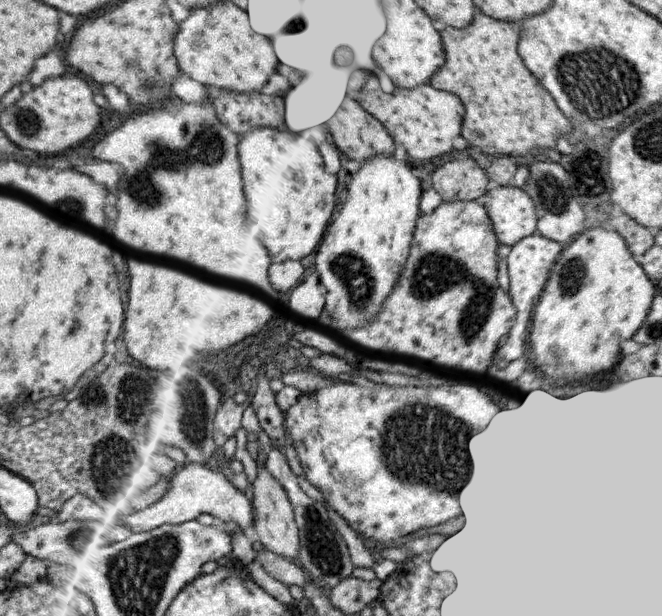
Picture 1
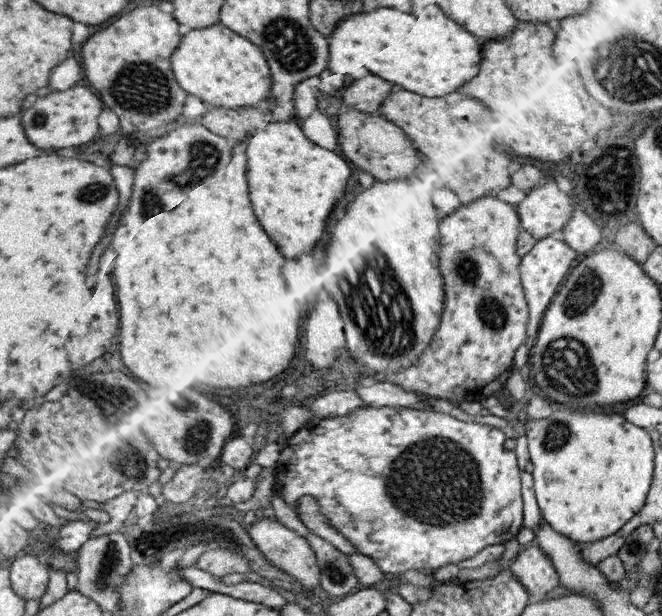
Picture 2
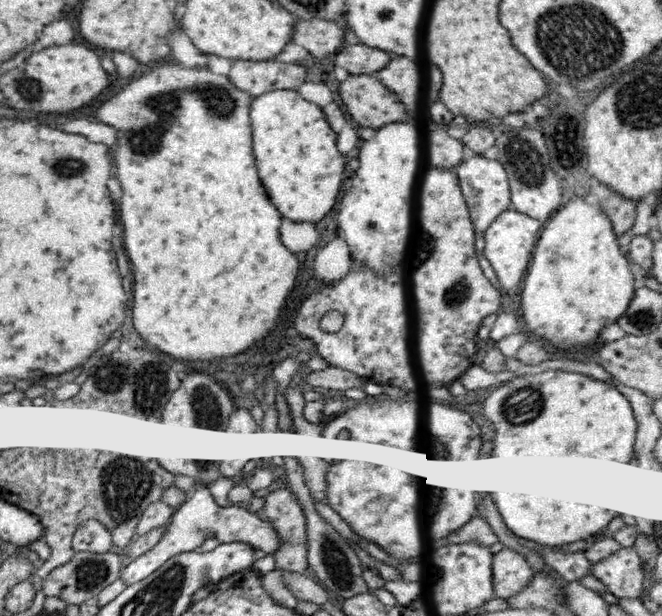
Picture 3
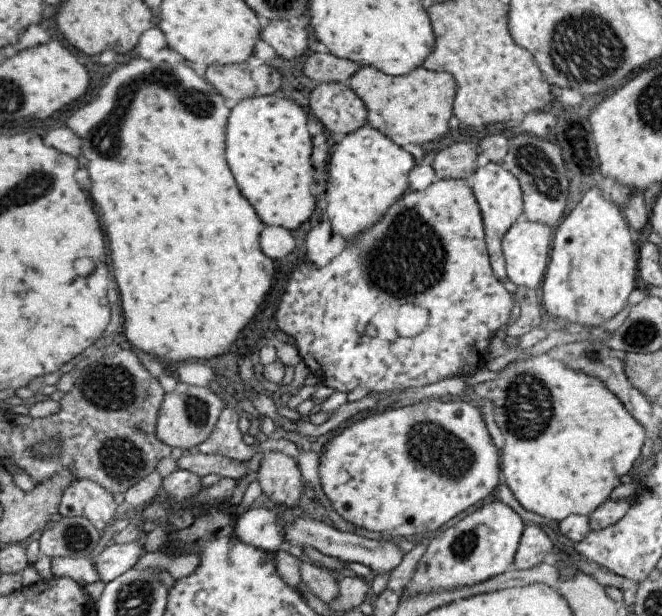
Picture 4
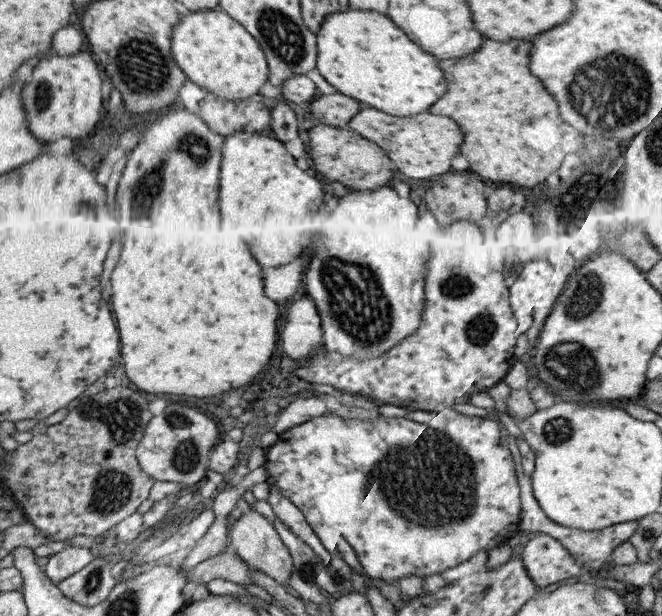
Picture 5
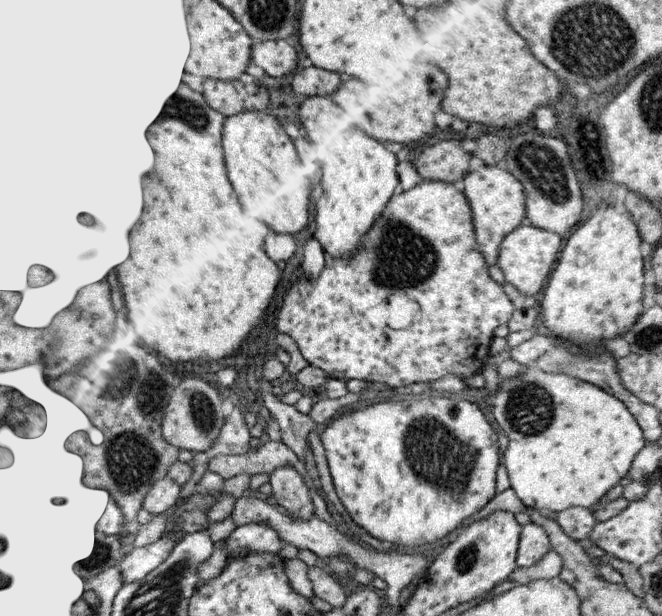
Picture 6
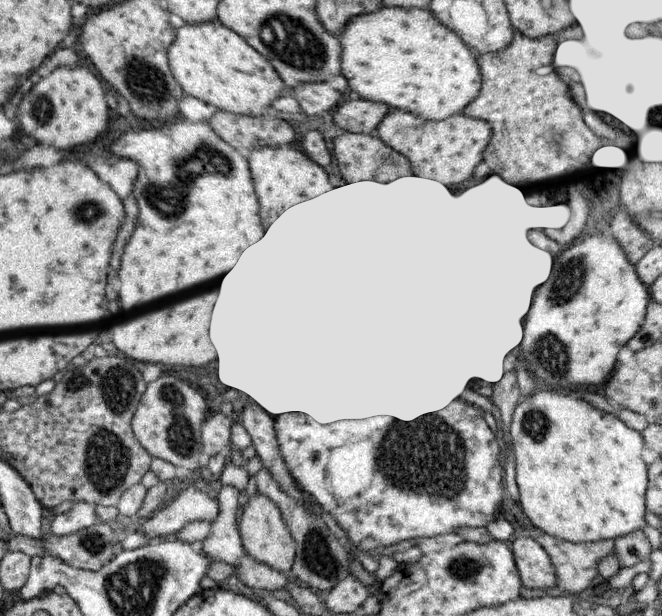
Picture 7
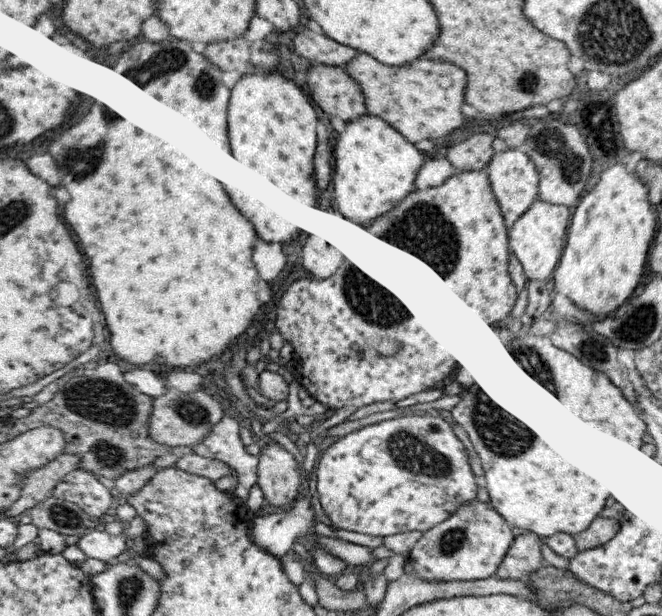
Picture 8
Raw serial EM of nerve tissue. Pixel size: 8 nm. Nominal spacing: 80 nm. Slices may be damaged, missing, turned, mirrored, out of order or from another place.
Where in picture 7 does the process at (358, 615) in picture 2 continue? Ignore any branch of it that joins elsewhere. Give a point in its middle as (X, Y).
(348, 596)

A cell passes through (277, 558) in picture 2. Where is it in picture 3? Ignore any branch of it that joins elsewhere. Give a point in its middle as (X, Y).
(280, 510)

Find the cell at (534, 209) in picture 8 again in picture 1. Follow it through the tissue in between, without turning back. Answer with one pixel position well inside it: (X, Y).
(528, 262)

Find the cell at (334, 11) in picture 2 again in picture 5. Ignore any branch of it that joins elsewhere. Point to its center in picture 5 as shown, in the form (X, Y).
(315, 9)

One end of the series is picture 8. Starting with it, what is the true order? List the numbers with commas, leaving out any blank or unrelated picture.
8, 4, 6, 3, 1, 7, 5, 2

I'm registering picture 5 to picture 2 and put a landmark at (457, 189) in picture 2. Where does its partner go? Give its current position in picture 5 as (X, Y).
(439, 220)

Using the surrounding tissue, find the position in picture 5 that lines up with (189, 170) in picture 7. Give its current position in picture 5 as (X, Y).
(165, 151)

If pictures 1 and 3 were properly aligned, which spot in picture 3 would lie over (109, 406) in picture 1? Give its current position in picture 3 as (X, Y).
(119, 393)

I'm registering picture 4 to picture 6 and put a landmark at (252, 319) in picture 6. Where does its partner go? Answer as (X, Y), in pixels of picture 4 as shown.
(248, 324)

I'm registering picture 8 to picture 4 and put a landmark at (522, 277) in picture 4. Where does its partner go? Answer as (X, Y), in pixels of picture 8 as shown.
(533, 267)

